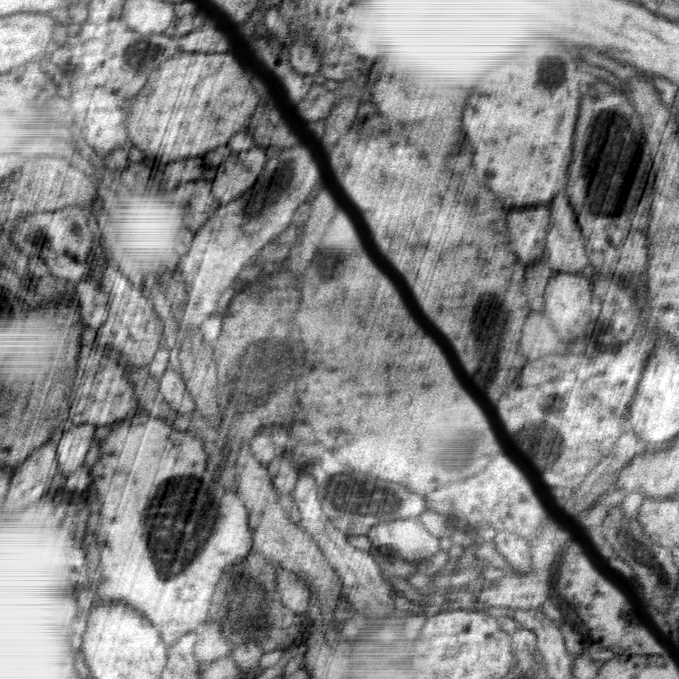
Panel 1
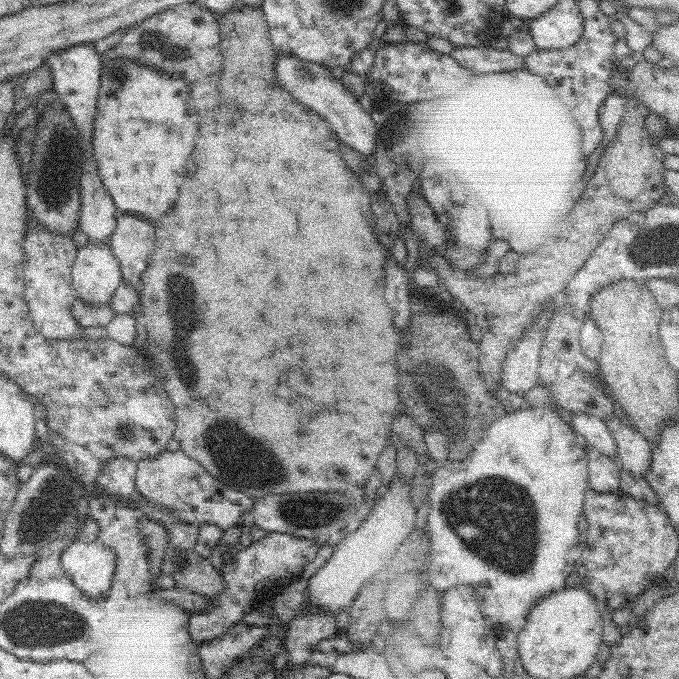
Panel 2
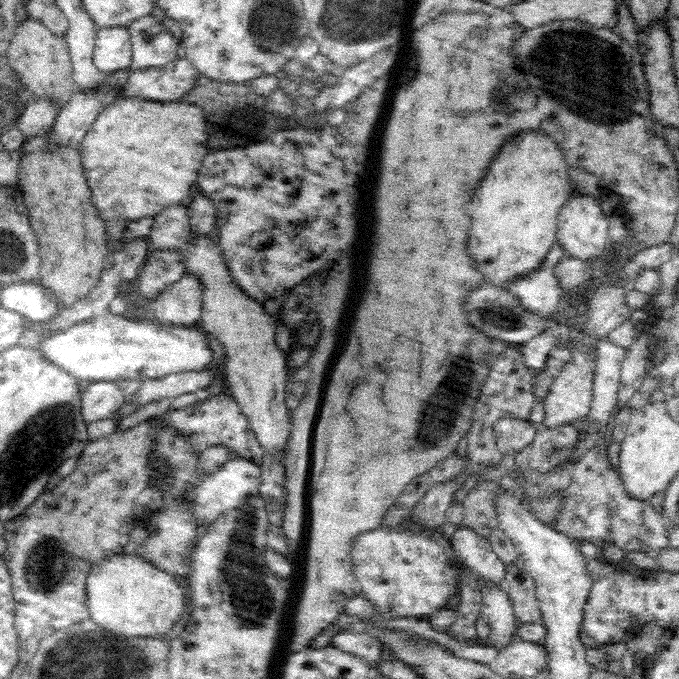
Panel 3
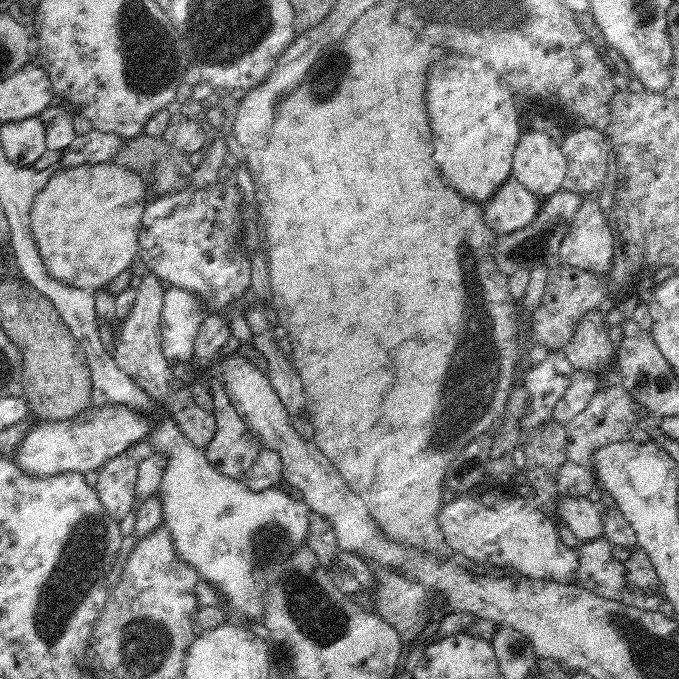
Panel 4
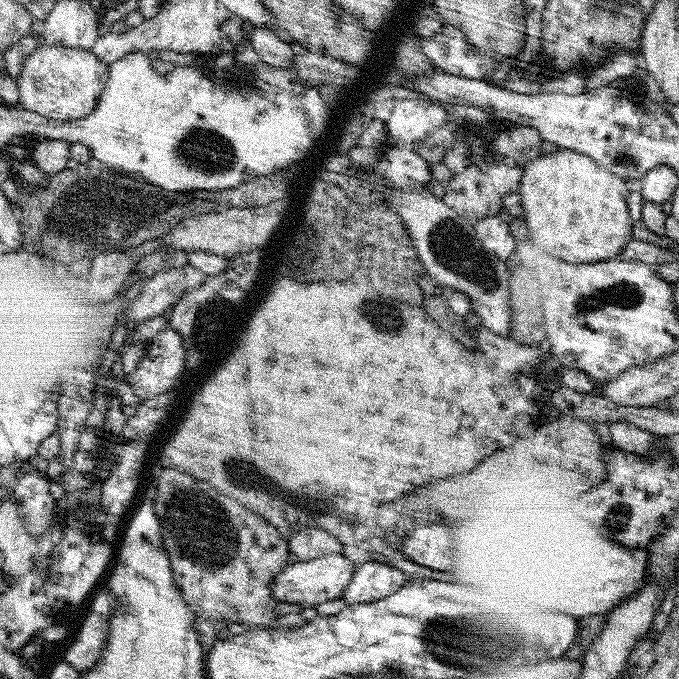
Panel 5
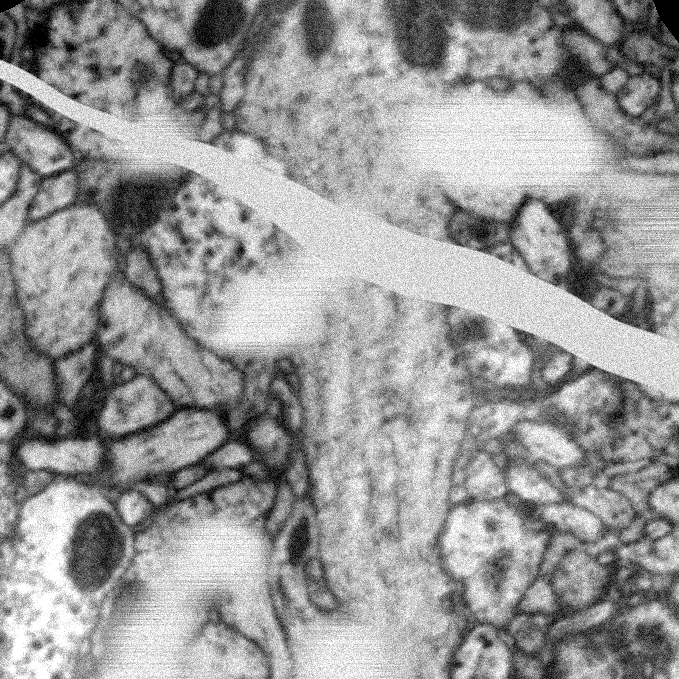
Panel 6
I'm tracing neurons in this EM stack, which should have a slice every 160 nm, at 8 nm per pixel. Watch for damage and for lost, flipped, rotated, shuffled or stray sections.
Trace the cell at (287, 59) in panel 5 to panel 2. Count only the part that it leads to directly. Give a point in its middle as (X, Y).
(597, 435)

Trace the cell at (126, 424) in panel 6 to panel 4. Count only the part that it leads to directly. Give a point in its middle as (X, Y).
(183, 315)

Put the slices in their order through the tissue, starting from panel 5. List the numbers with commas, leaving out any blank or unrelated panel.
5, 1, 2, 4, 3, 6

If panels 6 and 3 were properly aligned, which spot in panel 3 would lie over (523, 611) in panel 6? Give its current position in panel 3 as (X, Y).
(405, 643)

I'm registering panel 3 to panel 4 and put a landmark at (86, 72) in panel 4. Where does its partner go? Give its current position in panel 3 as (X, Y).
(202, 2)

